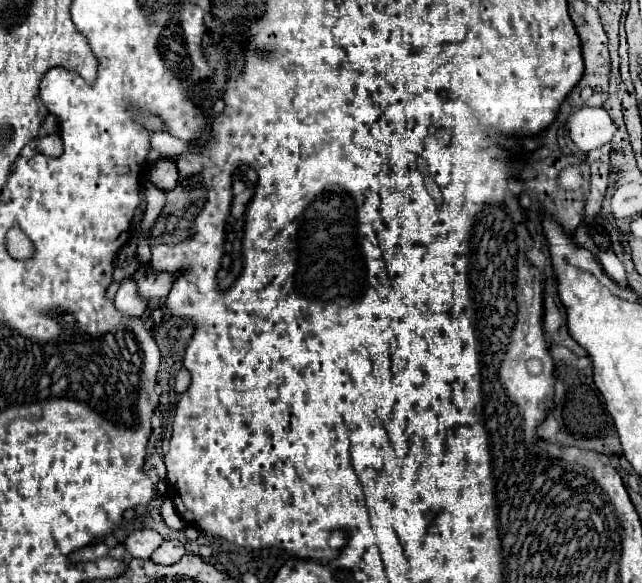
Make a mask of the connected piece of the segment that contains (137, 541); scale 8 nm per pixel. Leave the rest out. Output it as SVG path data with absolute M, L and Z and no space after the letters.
M136 530L126 538L126 550L136 558L148 560L162 542L164 538L154 530Z

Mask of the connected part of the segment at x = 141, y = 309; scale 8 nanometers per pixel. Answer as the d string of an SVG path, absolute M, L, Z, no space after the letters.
M126 278L122 282L120 290L116 292L114 302L116 302L116 308L120 312L132 314L132 316L142 316L146 312L146 308L148 308L148 300L138 294L138 286L136 286L136 282L132 278Z

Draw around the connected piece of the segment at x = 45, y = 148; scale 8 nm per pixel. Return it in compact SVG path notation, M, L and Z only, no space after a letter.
M50 134L50 136L42 136L38 140L38 146L36 150L40 154L46 154L46 156L52 156L52 158L58 158L62 154L62 138L58 134Z

